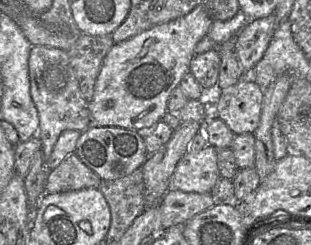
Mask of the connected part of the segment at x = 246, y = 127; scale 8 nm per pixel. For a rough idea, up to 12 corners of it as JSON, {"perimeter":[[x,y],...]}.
{"perimeter":[[246,79],[224,88],[216,116],[235,134],[259,125],[263,91]]}

